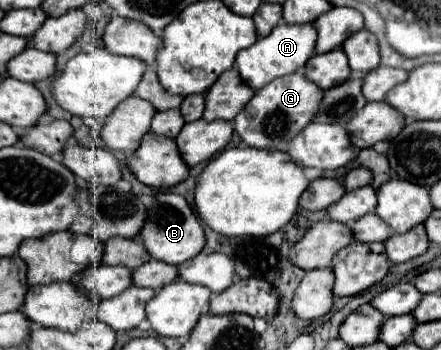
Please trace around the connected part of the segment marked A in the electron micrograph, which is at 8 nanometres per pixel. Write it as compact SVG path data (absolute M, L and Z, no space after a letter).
M280 23L272 29L270 35L258 37L258 41L252 47L242 49L236 55L236 69L240 77L248 83L248 87L258 91L264 85L268 85L272 79L290 75L296 69L304 67L304 63L314 55L314 45L316 45L316 29L310 23L304 23L304 25Z

